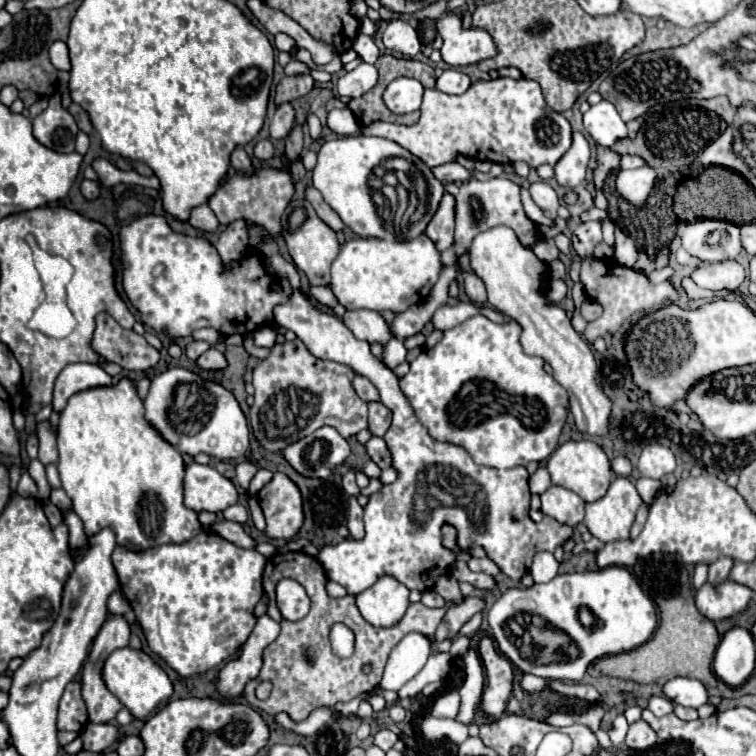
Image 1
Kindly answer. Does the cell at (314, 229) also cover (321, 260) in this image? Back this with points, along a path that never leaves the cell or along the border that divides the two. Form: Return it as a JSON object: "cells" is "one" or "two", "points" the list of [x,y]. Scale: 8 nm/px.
{"cells":"one","points":[[318,245]]}

